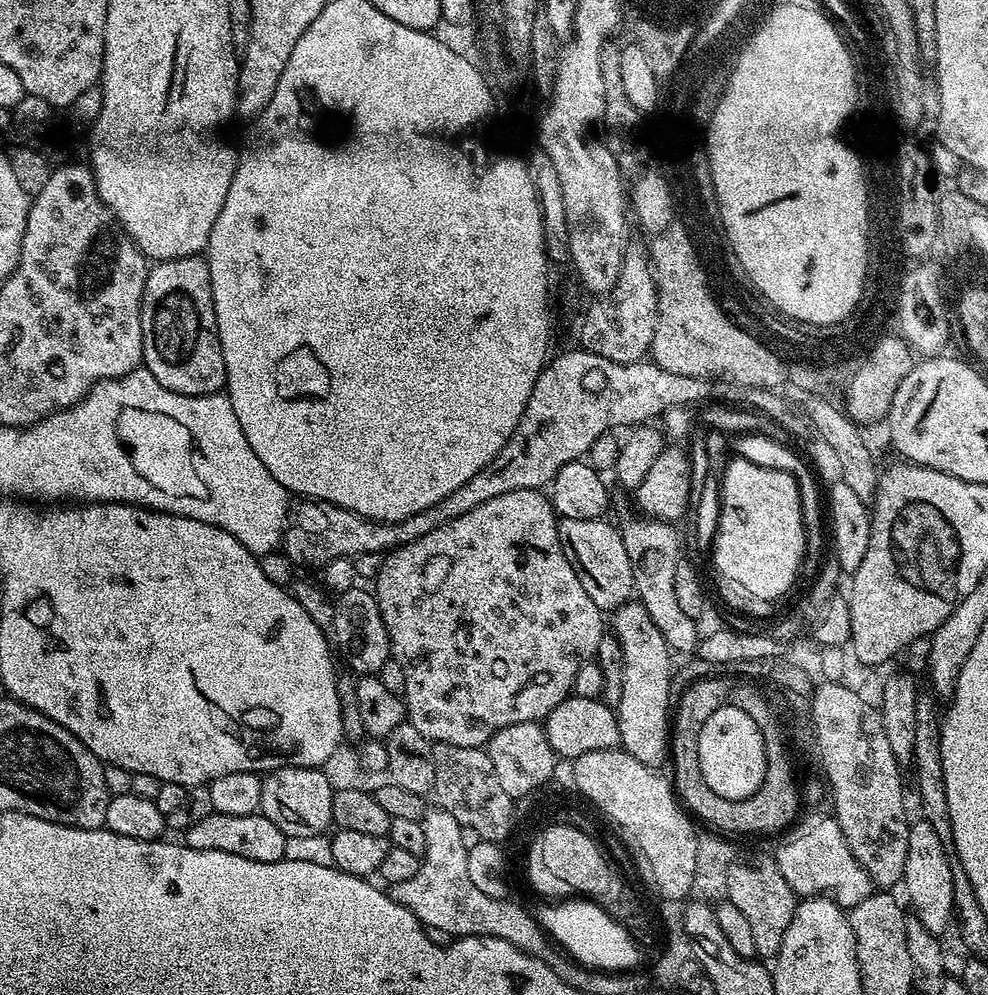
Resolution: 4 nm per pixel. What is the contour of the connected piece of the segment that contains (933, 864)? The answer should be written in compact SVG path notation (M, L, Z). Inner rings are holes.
M915 819L909 828L908 852L902 881L903 887L914 906L913 913L929 933L940 936L953 925L956 913L953 902L953 882L950 866L944 856L942 843L930 822Z

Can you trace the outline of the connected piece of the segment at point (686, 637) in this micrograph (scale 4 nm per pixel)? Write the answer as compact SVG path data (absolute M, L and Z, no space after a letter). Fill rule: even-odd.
M628 518L620 524L620 533L634 570L633 591L643 605L654 626L660 630L668 647L675 653L692 654L698 647L699 625L683 613L675 597L674 575L682 558L682 536L679 529L667 521L651 518ZM678 651L678 652L677 652Z

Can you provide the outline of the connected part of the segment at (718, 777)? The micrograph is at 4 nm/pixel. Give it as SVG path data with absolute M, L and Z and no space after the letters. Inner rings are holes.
M730 702L722 708L712 708L697 740L702 778L706 778L706 786L710 786L714 794L727 800L749 800L760 789L768 765L768 749L759 726L746 710L736 708Z

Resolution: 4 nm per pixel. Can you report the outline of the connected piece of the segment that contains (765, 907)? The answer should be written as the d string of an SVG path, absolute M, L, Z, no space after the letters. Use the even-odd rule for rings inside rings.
M775 859L734 863L729 870L726 900L727 903L738 906L738 910L742 910L742 915L746 917L746 922L750 922L756 956L774 958L778 955L786 926L790 926L790 918L794 918L798 897L790 882L782 878L782 870L778 870Z

